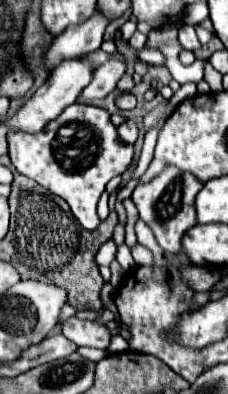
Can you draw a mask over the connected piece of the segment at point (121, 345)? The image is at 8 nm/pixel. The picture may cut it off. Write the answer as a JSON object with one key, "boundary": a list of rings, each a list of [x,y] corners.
{"boundary":[[[120,334],[112,336],[110,345],[107,348],[109,354],[123,353],[129,350],[129,343]]]}

